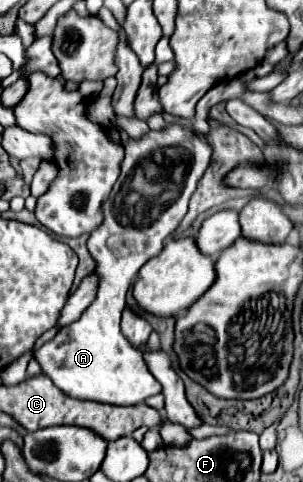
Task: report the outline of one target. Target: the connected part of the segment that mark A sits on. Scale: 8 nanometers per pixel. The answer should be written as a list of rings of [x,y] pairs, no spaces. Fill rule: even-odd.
[[[177,124],[167,126],[163,132],[149,132],[141,140],[127,140],[121,176],[103,206],[105,222],[93,230],[87,242],[97,262],[95,270],[101,274],[101,290],[77,322],[61,328],[53,340],[35,350],[35,360],[41,364],[43,374],[49,374],[65,394],[129,406],[161,392],[161,384],[145,366],[141,352],[121,334],[121,312],[133,278],[147,260],[163,250],[163,240],[183,220],[189,198],[209,164],[211,146],[205,138],[191,130],[181,130]],[[135,232],[137,238],[145,236],[145,244],[117,244]]]

